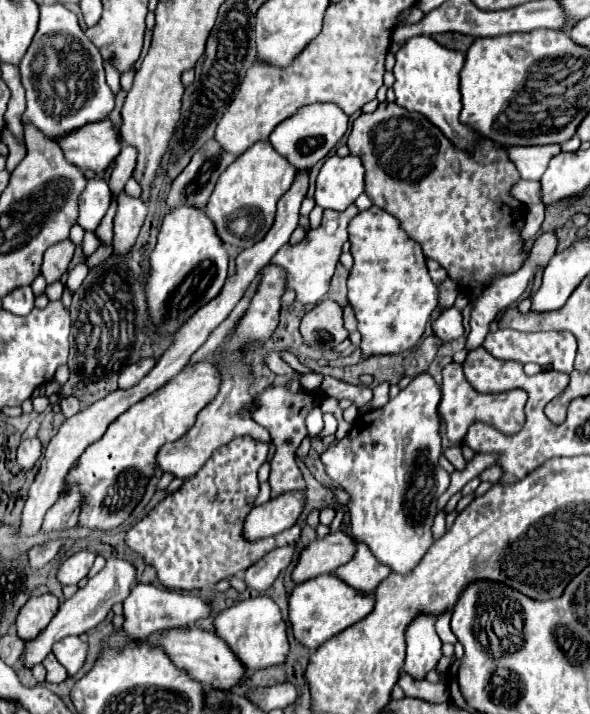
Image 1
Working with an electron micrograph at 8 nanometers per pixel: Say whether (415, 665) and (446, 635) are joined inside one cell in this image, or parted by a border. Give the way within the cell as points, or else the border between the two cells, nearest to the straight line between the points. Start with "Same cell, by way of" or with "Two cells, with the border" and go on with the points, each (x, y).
Two cells, with the border (436, 618), (437, 621), (435, 623), (435, 630), (443, 644)

